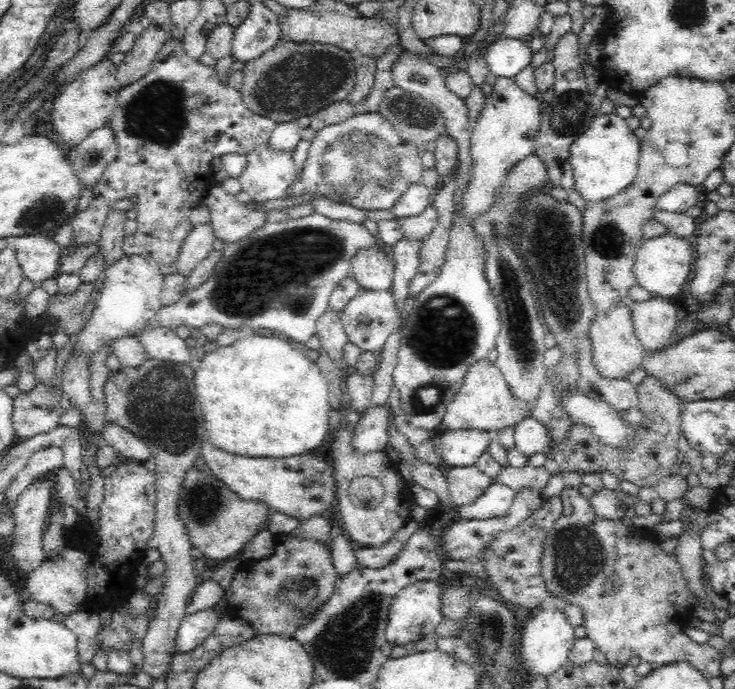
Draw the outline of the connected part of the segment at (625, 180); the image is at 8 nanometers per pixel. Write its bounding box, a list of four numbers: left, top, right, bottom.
[569,112,641,203]

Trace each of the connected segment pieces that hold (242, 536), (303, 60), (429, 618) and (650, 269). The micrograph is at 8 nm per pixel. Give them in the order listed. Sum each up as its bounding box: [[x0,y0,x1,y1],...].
[[176,468,268,560],[241,41,357,123],[386,580,445,645],[631,234,692,300]]

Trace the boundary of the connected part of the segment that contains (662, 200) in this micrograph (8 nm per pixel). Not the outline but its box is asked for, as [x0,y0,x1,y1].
[655,181,703,214]

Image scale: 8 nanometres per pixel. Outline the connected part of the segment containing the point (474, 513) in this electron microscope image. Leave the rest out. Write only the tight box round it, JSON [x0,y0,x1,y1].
[459,481,517,520]

